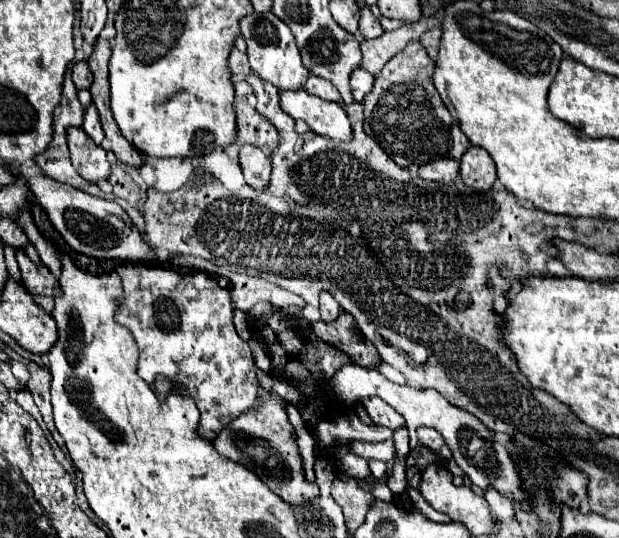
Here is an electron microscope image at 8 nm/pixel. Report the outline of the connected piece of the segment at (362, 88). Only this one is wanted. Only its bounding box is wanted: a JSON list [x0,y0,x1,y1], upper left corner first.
[350,68,374,102]

